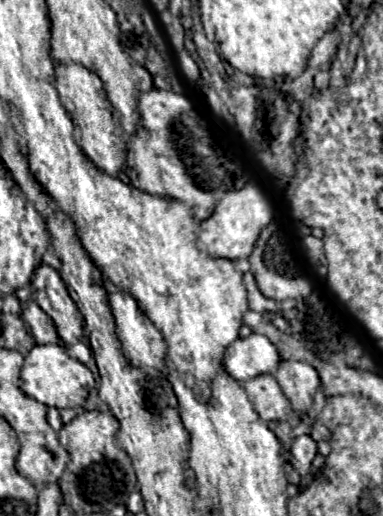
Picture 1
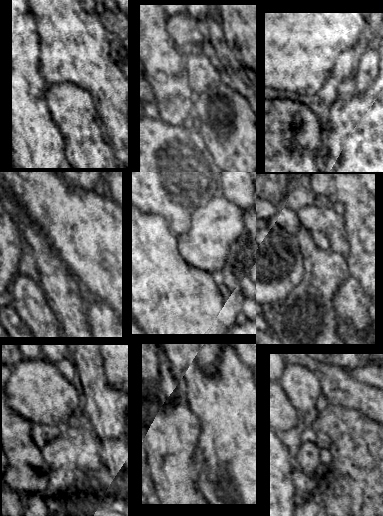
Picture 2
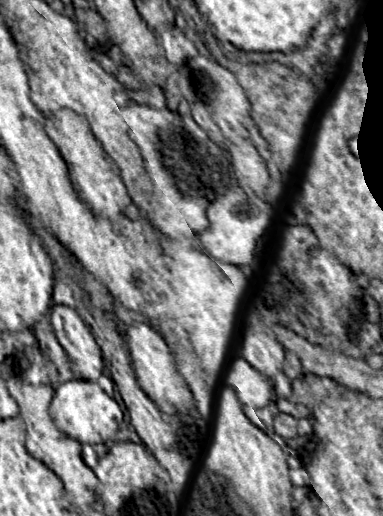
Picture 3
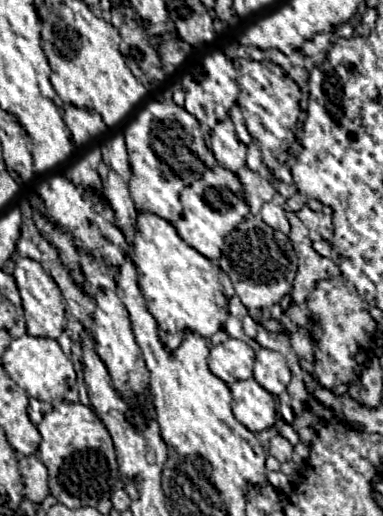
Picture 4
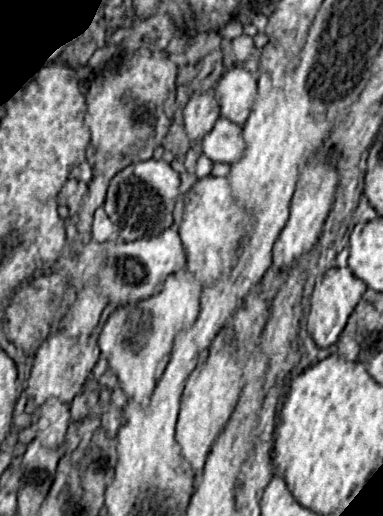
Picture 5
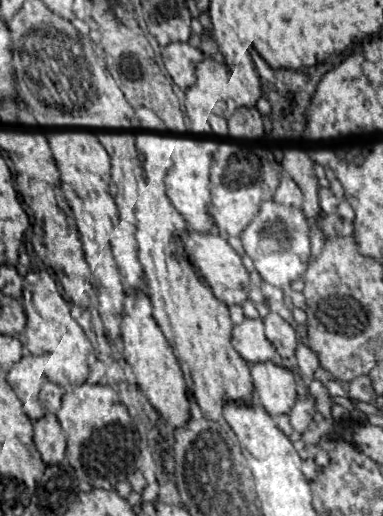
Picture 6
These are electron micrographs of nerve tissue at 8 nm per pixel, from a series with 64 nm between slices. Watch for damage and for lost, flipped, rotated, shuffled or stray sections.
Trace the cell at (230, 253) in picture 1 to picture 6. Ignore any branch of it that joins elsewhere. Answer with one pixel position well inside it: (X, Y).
(243, 173)

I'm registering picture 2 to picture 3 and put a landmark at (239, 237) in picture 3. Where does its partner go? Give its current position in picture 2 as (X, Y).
(215, 242)

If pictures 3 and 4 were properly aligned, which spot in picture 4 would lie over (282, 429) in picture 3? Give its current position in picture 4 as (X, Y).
(277, 452)

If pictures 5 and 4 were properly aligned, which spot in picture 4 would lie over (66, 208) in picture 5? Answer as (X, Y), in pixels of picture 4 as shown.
(314, 209)

